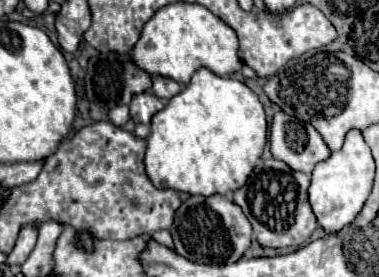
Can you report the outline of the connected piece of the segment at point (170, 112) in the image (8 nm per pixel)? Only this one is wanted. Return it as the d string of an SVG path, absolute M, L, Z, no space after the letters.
M198 68L190 82L176 94L164 110L152 116L152 132L146 138L146 174L156 188L172 188L186 194L226 194L234 192L248 180L254 164L262 156L264 144L268 140L268 124L264 108L258 96L240 80L218 76L208 68Z

